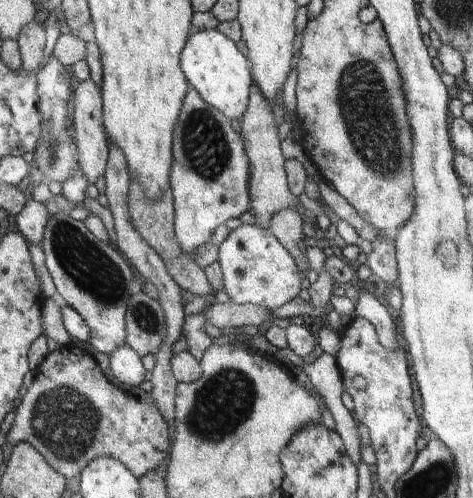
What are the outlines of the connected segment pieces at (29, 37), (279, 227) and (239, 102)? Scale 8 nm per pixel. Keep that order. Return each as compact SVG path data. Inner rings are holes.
M32 21L22 27L16 41L19 44L22 68L27 73L35 73L44 58L45 28Z
M284 209L273 216L271 233L286 248L296 261L298 268L306 274L311 268L303 245L304 213L292 209Z
M212 29L198 32L193 30L187 45L180 53L180 66L189 86L198 91L203 101L230 120L232 118L241 120L249 103L253 80L248 64L249 60L238 51L232 39Z

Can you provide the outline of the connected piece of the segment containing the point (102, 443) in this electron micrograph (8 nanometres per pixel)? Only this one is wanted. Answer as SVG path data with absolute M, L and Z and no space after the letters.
M73 344L59 346L57 349L46 355L43 363L36 368L34 381L31 386L27 388L27 391L26 395L20 400L20 406L16 408L14 423L7 433L7 441L10 442L10 444L13 444L13 446L20 441L31 444L48 461L48 464L52 465L52 468L55 468L66 478L79 476L81 470L98 457L112 457L124 464L124 466L126 466L126 468L139 479L149 470L157 469L158 466L160 466L169 456L169 426L162 418L156 404L149 405L141 399L135 398L129 392L116 388L113 383L106 379L104 373L100 370L98 363L96 363L95 358L87 351L83 351Z

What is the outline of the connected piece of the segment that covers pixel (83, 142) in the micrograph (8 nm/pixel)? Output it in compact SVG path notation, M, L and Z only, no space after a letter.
M90 78L85 81L75 82L72 91L74 92L74 116L72 118L75 126L75 142L79 150L77 164L85 174L87 181L94 184L105 173L109 157L109 146L105 137L105 128L103 127L101 90Z

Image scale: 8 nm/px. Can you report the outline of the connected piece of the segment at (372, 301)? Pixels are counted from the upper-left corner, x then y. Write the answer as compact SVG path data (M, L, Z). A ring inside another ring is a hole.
M356 279L354 280L353 283L357 285L357 289L359 291L358 302L355 305L356 315L361 315L364 318L367 318L373 324L373 327L376 328L377 330L378 340L380 341L381 345L384 345L384 348L395 349L398 346L397 344L398 340L395 337L396 326L391 318L392 310L385 304L383 300L376 298L371 292L368 292L366 289L360 288L359 285L356 283Z

